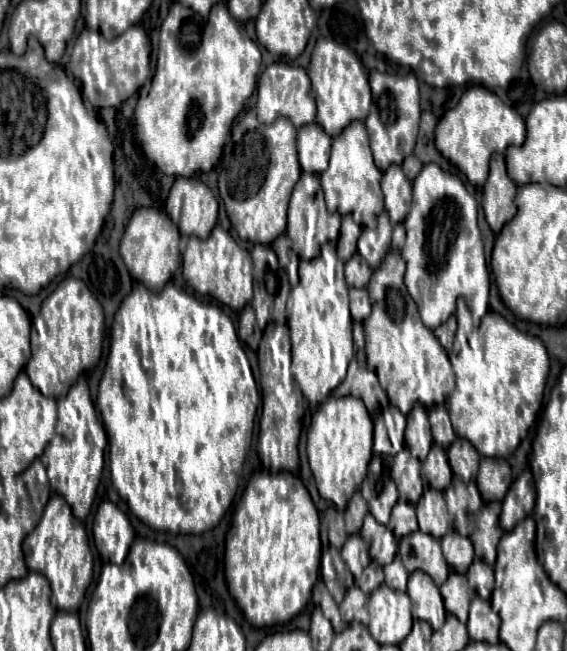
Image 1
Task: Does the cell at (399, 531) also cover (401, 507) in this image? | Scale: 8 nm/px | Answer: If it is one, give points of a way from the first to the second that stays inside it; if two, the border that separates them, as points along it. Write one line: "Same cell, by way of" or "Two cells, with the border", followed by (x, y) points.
Same cell, by way of (400, 519)

